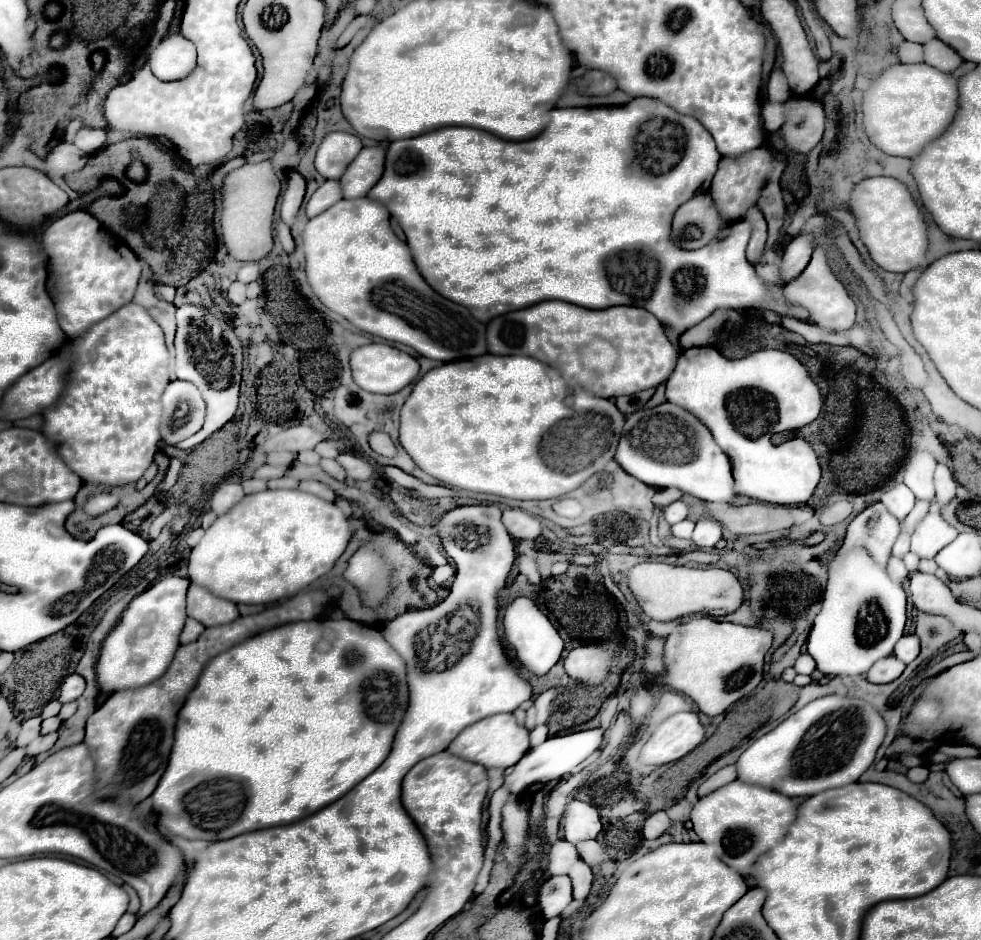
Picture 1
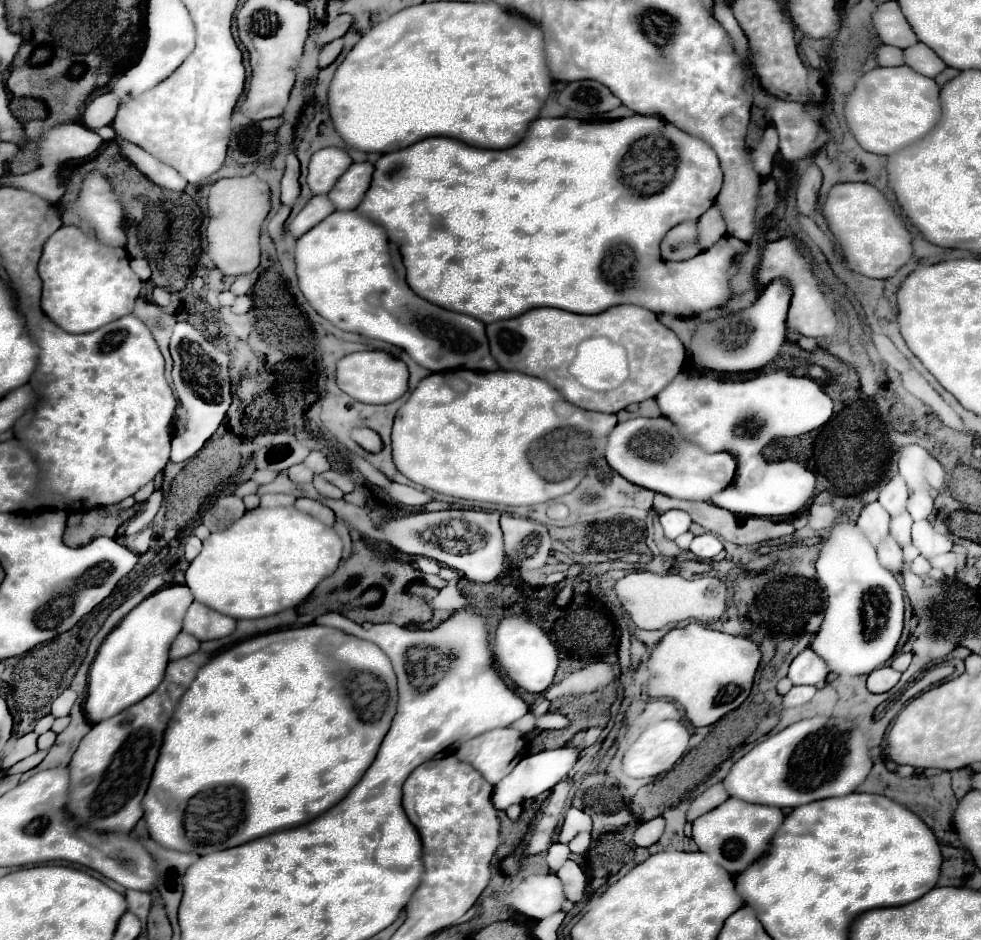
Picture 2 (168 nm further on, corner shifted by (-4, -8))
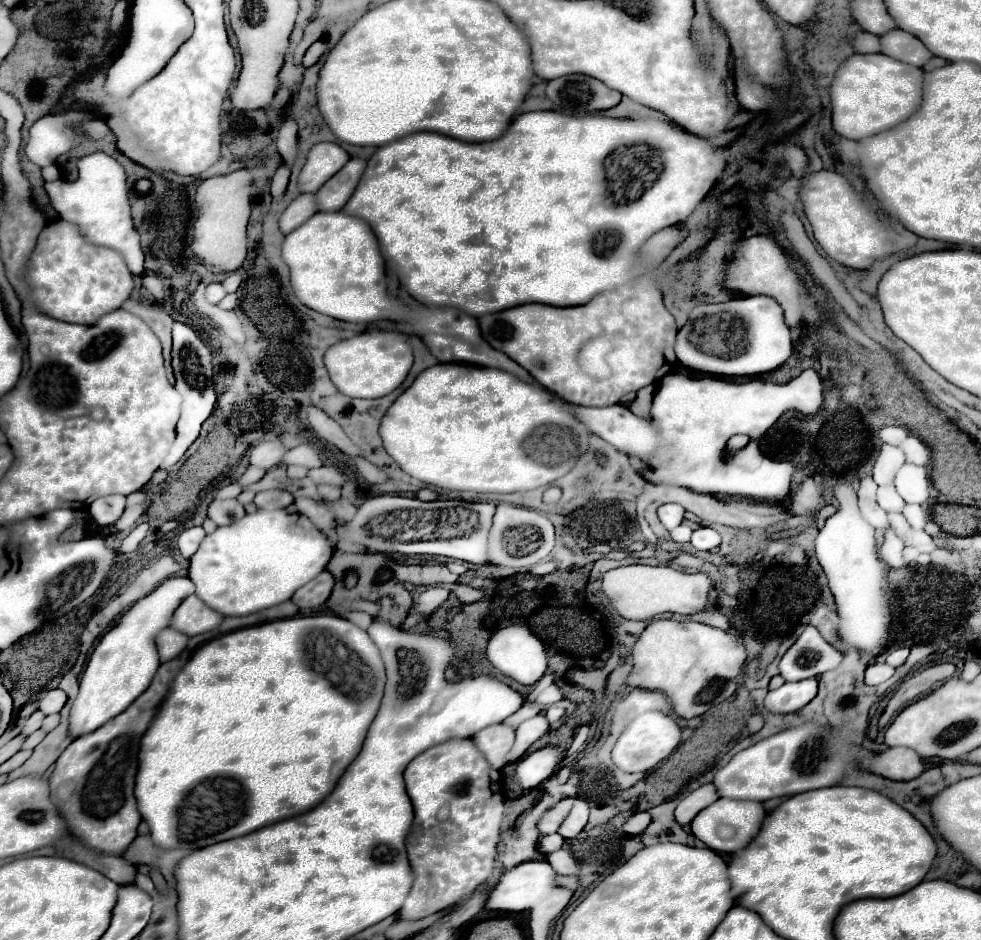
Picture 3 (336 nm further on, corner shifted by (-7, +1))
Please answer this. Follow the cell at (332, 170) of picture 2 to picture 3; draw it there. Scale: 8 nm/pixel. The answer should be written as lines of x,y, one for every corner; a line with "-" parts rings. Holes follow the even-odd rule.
331,142
315,144
309,150
307,162
299,174
299,188
301,192
317,192
331,176
335,176
349,160
349,154

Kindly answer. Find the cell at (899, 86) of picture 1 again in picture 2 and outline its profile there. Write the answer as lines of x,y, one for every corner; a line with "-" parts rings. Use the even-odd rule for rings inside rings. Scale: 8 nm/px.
906,65
876,67
858,79
854,91
844,103
844,117
854,139
864,151
890,155
922,139
938,123
938,93
940,87
934,83
934,79
924,77

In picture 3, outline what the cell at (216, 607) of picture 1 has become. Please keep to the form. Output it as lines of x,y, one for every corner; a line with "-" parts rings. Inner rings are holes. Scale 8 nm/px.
195,594
185,598
183,604
177,608
171,620
171,628
177,628
179,632
185,632
187,636
197,636
203,632
209,632
217,628
223,622
223,614
209,608
203,600
199,600

